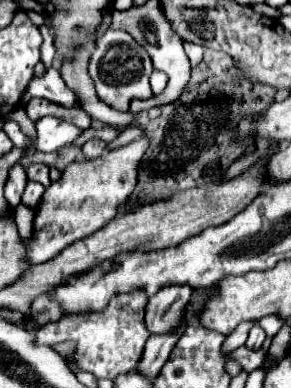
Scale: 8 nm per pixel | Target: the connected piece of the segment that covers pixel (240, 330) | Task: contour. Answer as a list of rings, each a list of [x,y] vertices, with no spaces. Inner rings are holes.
[[[247,321],[247,323],[241,323],[231,335],[227,335],[227,339],[225,339],[225,343],[223,343],[223,349],[225,351],[235,351],[237,347],[241,347],[241,345],[245,345],[245,341],[247,341],[247,335],[249,335],[249,329],[253,327],[255,323],[253,321]]]

